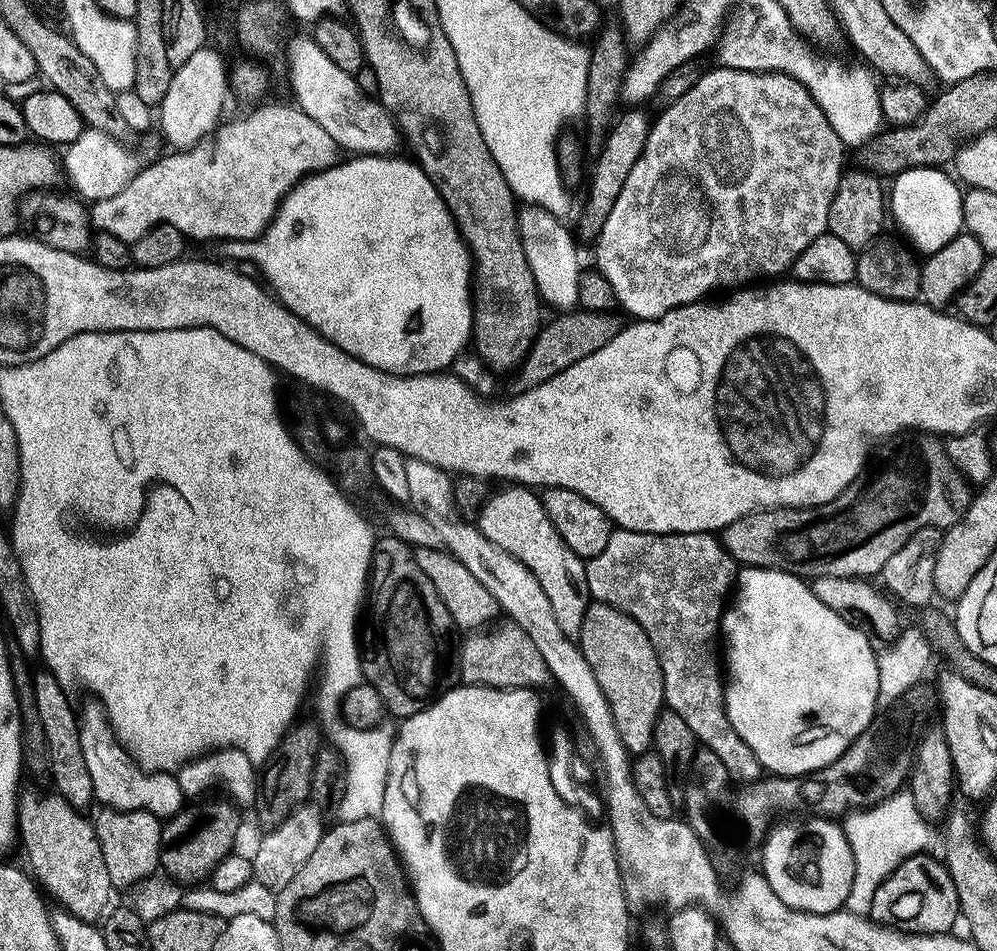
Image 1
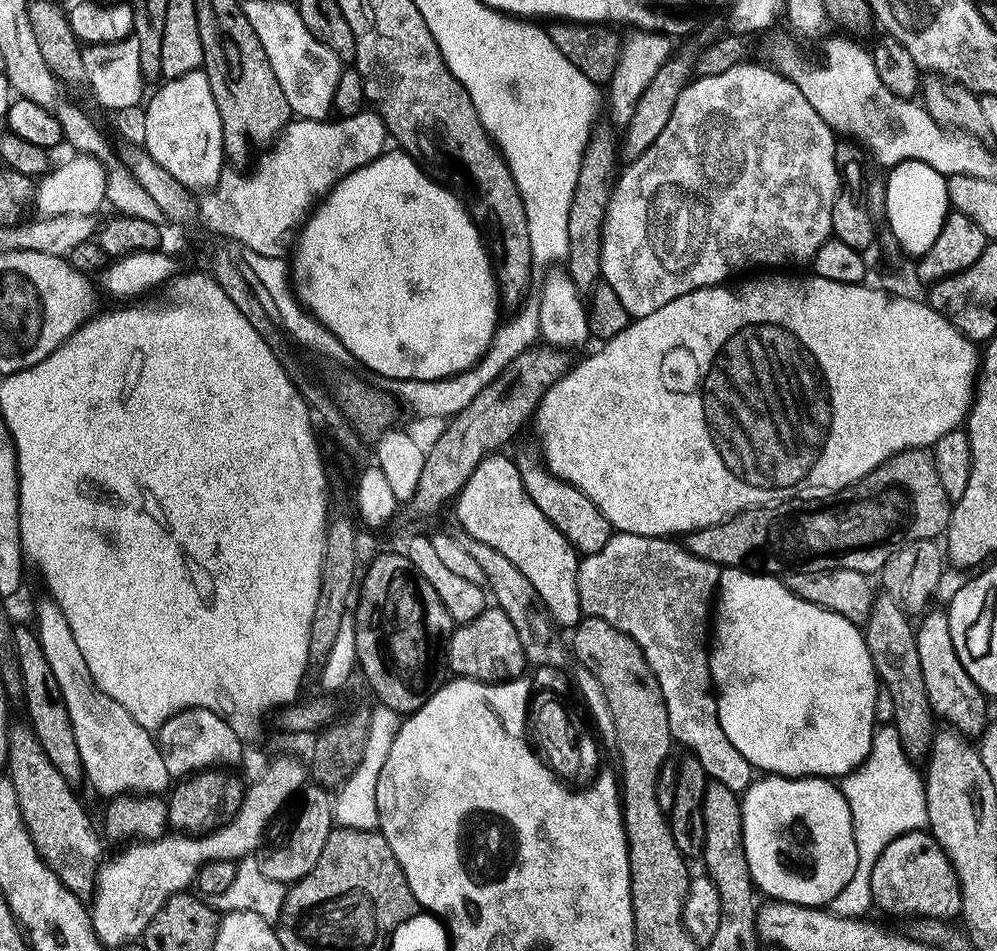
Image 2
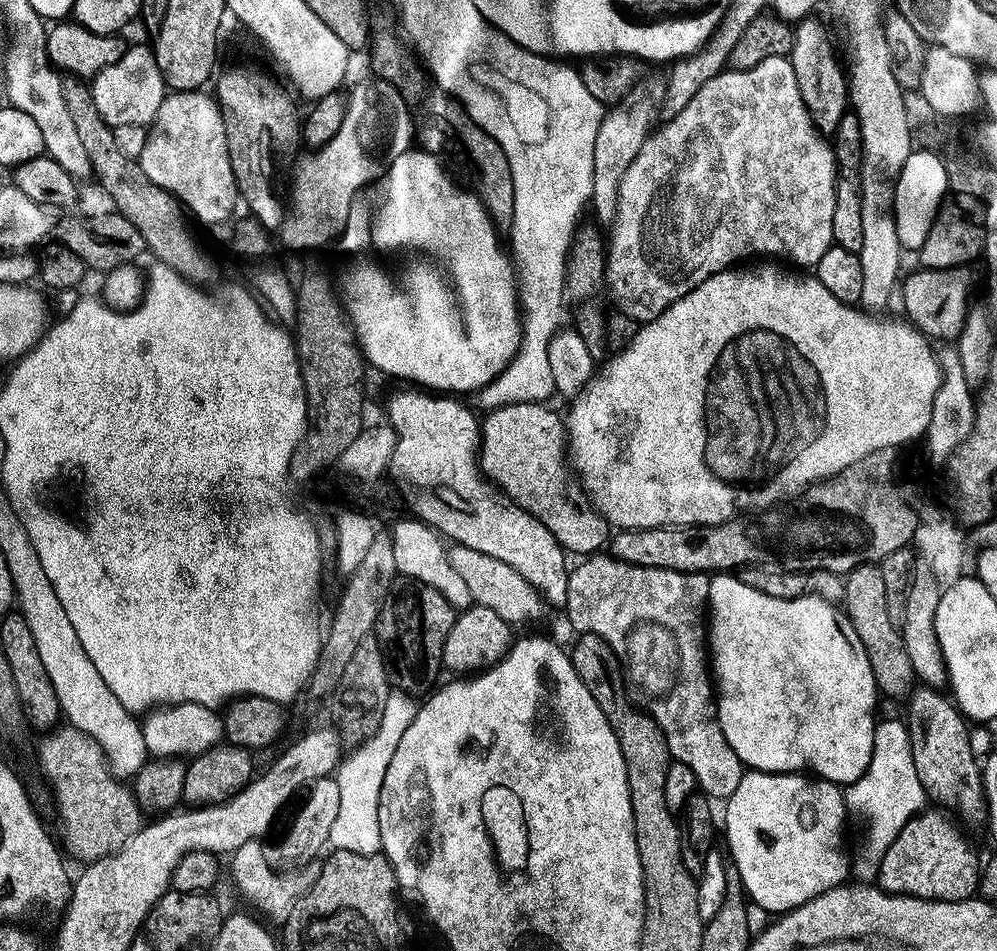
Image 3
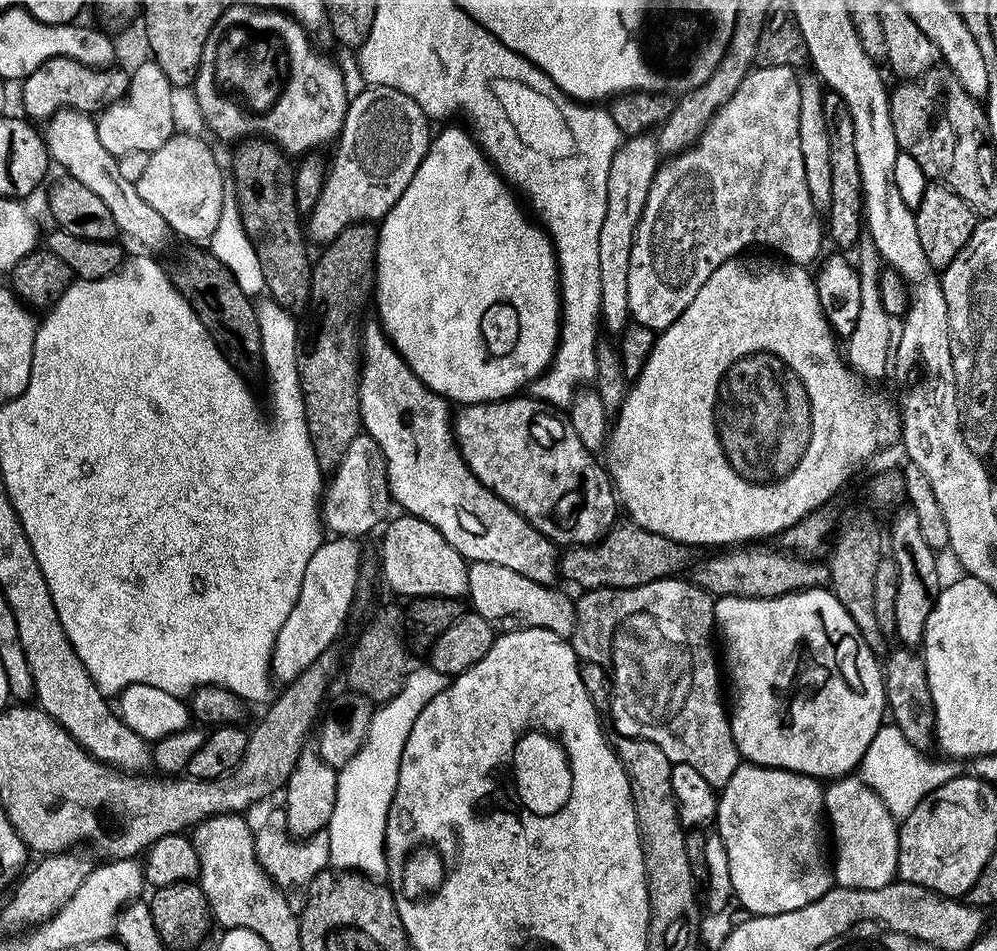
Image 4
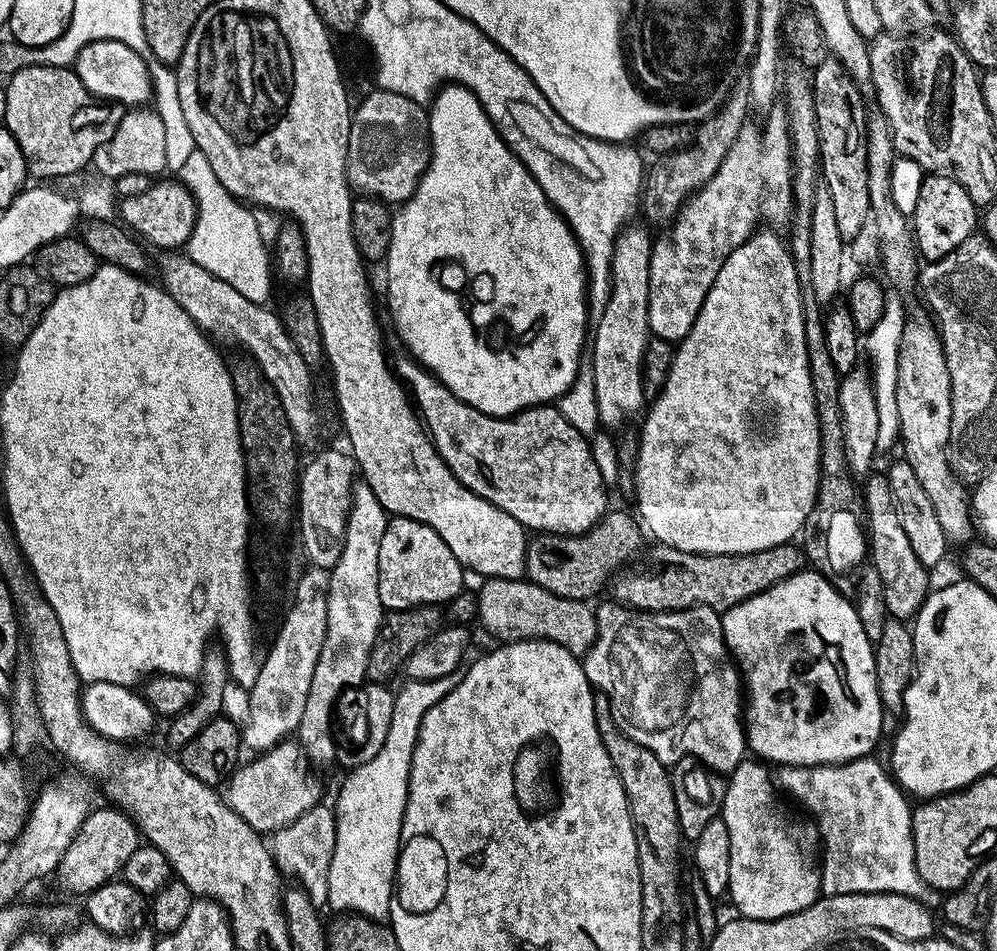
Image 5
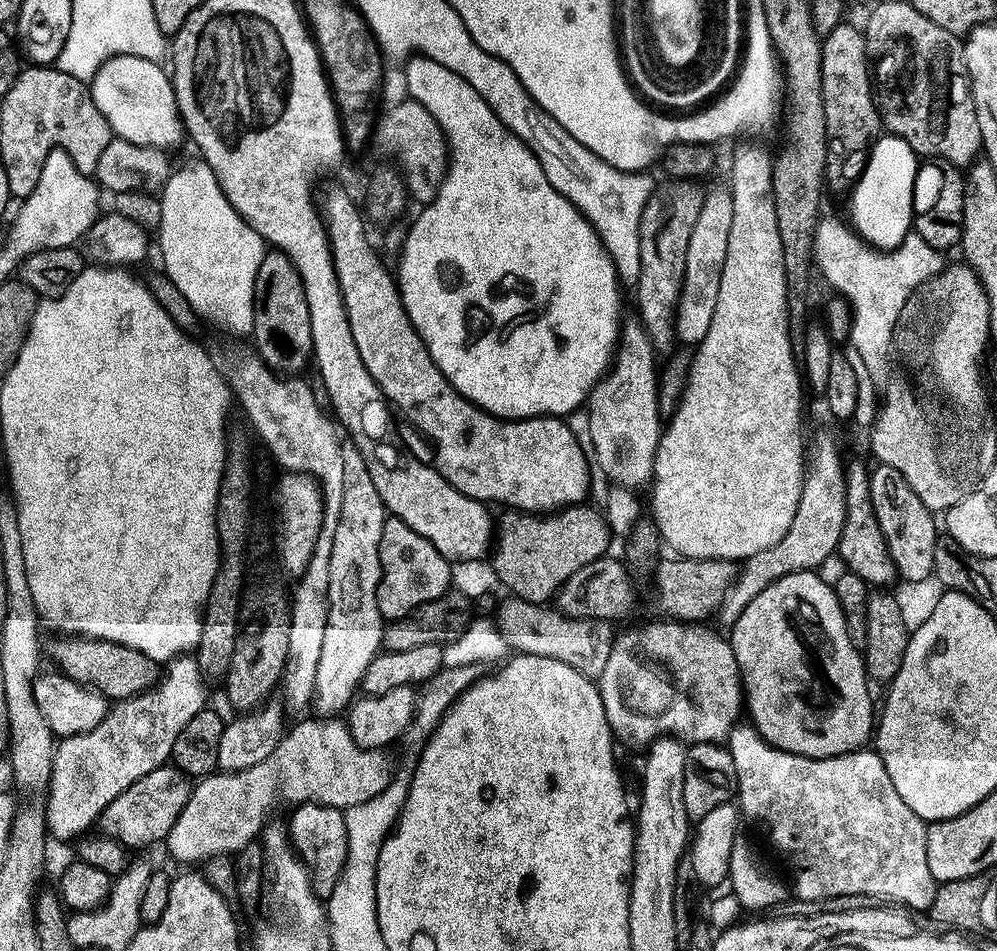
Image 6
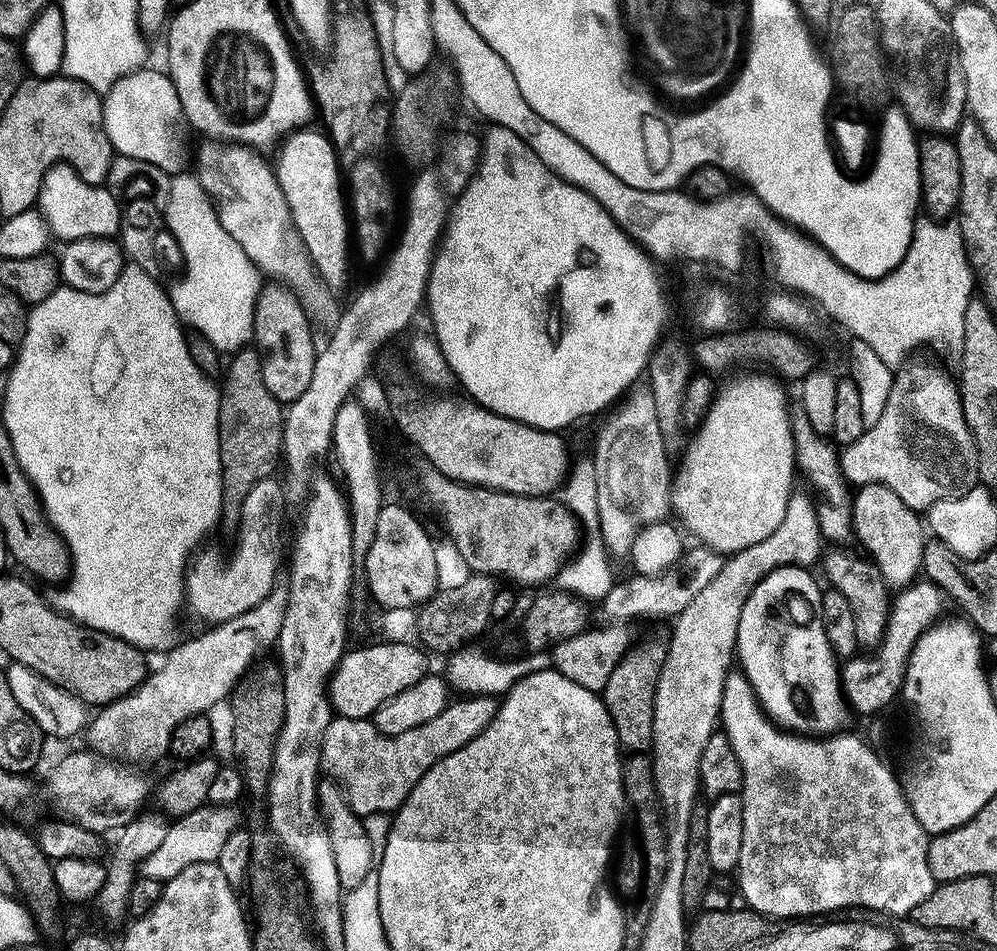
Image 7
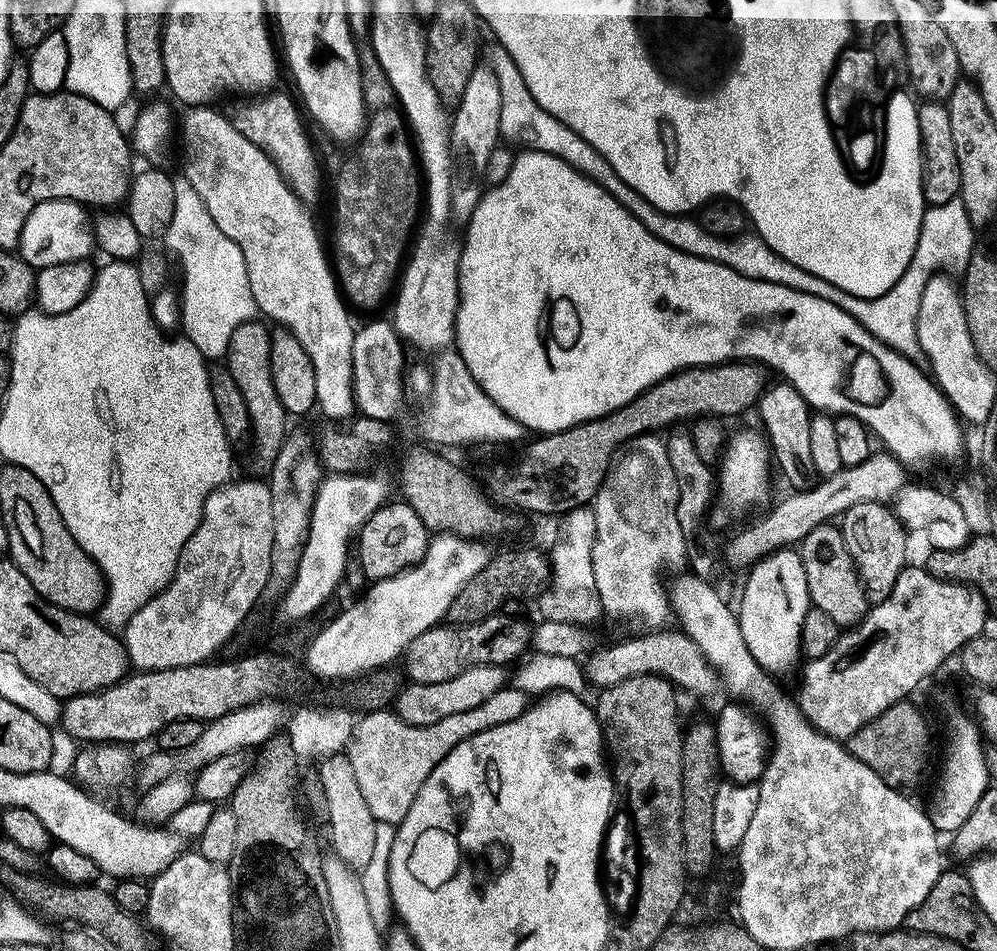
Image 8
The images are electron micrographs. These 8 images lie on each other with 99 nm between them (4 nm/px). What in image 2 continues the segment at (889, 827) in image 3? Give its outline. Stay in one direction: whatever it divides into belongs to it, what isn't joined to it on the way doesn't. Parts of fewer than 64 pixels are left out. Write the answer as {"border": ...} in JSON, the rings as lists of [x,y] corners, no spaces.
{"border":[[[880,726],[873,731],[868,757],[838,784],[850,806],[854,842],[858,846],[858,866],[854,870],[854,878],[846,882],[830,905],[831,911],[837,912],[839,916],[863,917],[867,913],[864,911],[873,907],[870,874],[874,870],[874,862],[878,862],[878,854],[882,854],[882,850],[886,850],[894,838],[928,828],[926,794],[921,773],[906,754],[896,727],[887,727]]]}

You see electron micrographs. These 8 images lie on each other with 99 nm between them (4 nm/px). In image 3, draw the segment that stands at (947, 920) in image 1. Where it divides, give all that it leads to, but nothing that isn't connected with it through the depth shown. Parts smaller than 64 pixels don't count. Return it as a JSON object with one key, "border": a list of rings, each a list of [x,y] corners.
{"border":[[[921,811],[890,842],[890,850],[880,863],[879,887],[898,896],[917,896],[923,900],[971,900],[977,895],[981,865],[964,836],[943,816],[945,813]]]}

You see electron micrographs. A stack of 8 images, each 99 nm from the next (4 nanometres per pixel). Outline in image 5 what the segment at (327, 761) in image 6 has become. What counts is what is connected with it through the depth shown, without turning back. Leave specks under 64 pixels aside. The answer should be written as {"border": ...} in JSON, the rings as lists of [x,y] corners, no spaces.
{"border":[[[283,739],[255,758],[249,764],[241,763],[222,788],[224,803],[254,831],[271,834],[321,803],[320,784],[308,773],[304,750],[295,739]]]}

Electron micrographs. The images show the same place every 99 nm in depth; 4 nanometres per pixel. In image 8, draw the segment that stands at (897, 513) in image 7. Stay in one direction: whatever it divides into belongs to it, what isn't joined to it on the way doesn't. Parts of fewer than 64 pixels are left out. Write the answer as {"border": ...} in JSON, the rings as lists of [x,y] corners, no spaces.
{"border":[[[869,499],[853,503],[846,513],[846,519],[848,519],[846,535],[864,563],[869,593],[877,599],[885,597],[893,589],[898,574],[908,562],[907,529],[885,503]]]}

